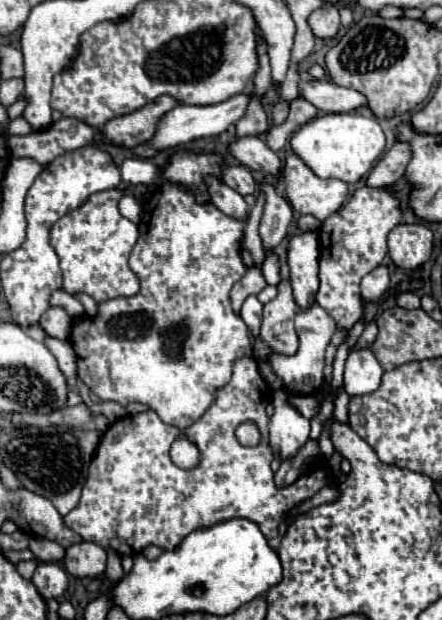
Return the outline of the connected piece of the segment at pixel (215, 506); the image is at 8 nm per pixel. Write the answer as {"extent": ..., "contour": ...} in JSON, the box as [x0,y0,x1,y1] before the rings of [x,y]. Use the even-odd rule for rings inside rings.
{"extent":[63,357,329,557],"contour":[[[239,357],[233,361],[233,375],[227,385],[215,391],[215,399],[211,407],[191,425],[187,427],[185,435],[199,447],[201,451],[201,463],[191,469],[179,469],[173,465],[169,457],[169,447],[173,439],[179,435],[177,427],[171,427],[159,419],[159,415],[151,409],[127,415],[119,421],[115,421],[103,435],[101,445],[97,449],[97,455],[93,457],[89,465],[89,475],[81,493],[79,505],[69,511],[63,517],[63,523],[79,533],[85,541],[93,541],[101,545],[103,549],[113,549],[121,557],[125,555],[137,555],[149,545],[157,545],[165,551],[173,551],[189,531],[195,531],[197,527],[211,527],[213,523],[221,523],[225,519],[233,517],[245,517],[253,519],[263,535],[267,539],[277,537],[277,527],[281,519],[301,501],[311,499],[317,491],[321,491],[329,483],[329,469],[323,463],[315,463],[307,473],[303,473],[295,483],[287,487],[277,487],[273,481],[271,461],[273,451],[267,441],[267,423],[269,417],[265,413],[265,407],[271,403],[273,391],[267,385],[267,381],[261,377],[255,359],[251,357]],[[243,421],[255,421],[261,431],[261,443],[257,447],[243,447],[237,437],[235,429]]]}

